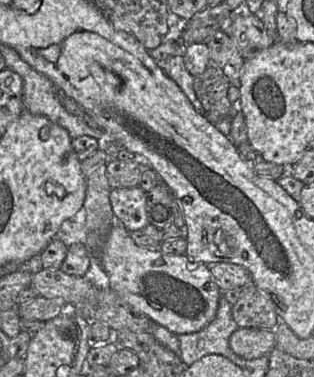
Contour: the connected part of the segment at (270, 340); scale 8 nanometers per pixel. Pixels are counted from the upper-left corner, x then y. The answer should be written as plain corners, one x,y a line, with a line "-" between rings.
239,328
230,337
232,351
246,360
269,355
276,345
276,334
273,330

